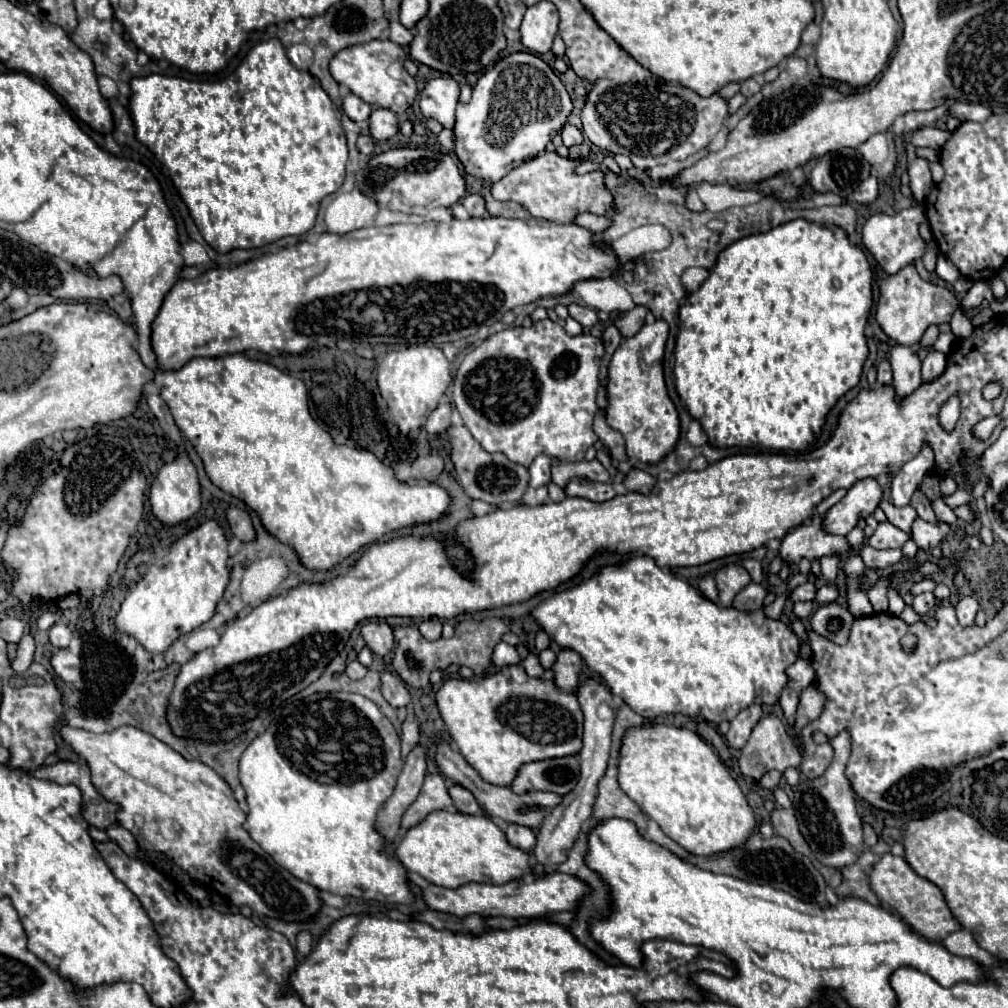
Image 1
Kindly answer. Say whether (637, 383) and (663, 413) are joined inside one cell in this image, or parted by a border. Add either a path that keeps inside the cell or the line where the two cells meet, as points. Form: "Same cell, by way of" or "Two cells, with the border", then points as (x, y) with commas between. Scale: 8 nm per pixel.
Same cell, by way of (645, 397), (661, 404)

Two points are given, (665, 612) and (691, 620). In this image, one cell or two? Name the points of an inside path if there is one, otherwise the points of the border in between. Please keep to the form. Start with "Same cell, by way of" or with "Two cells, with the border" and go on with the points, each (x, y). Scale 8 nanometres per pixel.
Same cell, by way of (680, 606)

